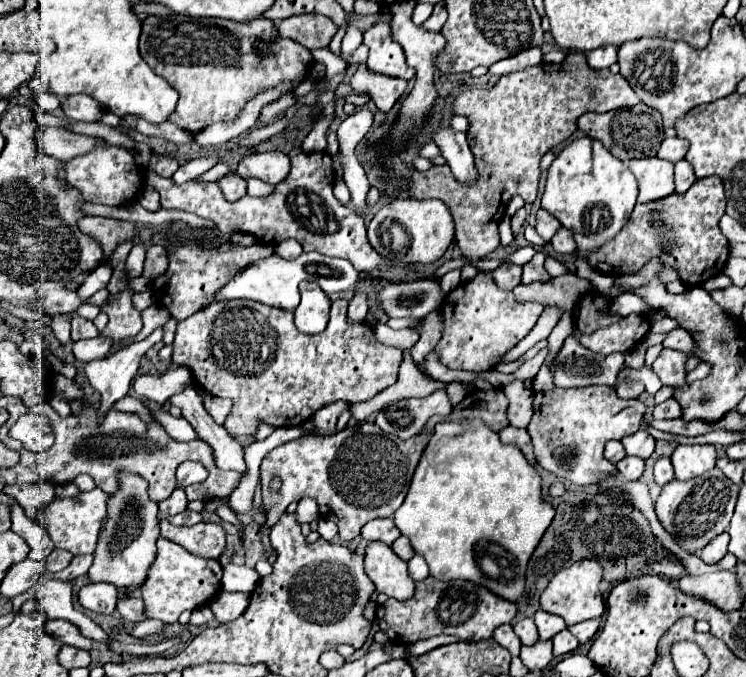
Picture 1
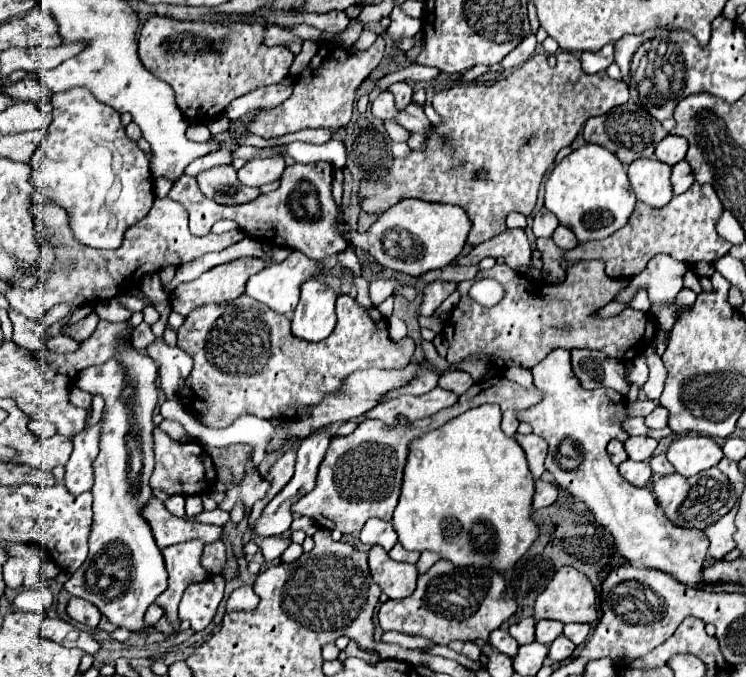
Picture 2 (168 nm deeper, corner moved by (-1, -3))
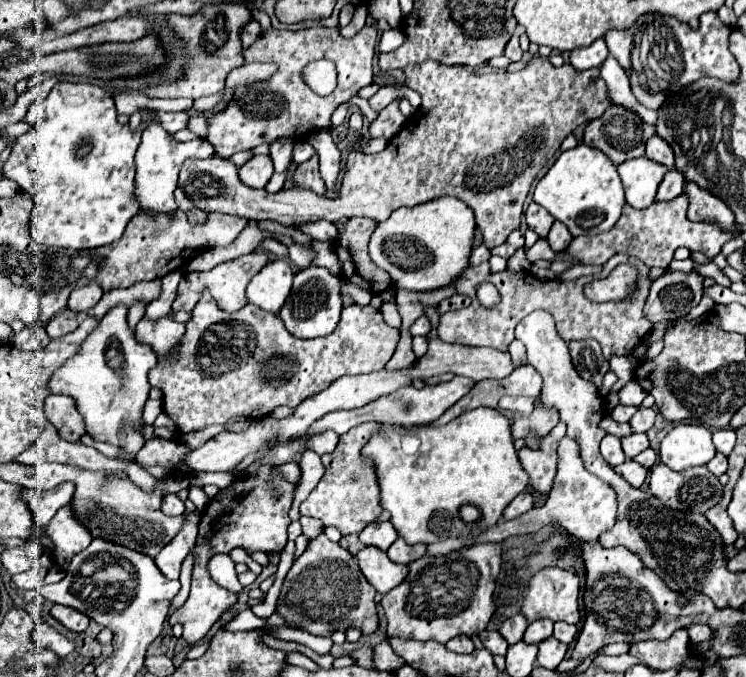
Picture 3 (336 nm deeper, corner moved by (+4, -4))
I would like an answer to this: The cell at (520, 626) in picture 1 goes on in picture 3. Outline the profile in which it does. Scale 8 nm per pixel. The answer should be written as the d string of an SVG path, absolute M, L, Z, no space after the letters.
M515 615L515 617L507 619L507 621L503 621L499 633L507 639L509 645L515 645L517 641L523 639L525 629L527 629L527 619L523 615Z

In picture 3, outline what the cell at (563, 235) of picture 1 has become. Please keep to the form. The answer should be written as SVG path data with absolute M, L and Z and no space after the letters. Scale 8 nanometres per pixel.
M559 221L553 223L553 227L551 227L549 235L547 235L547 241L549 241L549 245L551 245L553 251L563 251L563 249L571 243L571 239L573 239L573 235L571 235L569 229L567 229L563 223L559 223Z

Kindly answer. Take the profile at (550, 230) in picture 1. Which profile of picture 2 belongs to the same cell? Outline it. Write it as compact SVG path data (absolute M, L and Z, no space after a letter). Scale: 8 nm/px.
M542 208L542 210L534 216L532 232L534 232L536 238L550 238L556 228L558 228L558 218L556 218L550 210Z

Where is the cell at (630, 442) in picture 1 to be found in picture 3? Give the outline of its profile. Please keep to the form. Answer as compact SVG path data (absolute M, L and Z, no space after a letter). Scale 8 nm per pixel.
M633 433L629 437L623 437L621 443L623 443L623 453L627 459L633 459L635 455L639 455L641 451L649 447L649 439L645 433Z

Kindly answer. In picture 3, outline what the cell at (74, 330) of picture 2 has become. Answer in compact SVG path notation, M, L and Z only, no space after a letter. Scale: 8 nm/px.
M63 309L57 313L49 323L47 323L47 333L49 337L63 337L67 333L73 333L79 327L79 317L71 309Z

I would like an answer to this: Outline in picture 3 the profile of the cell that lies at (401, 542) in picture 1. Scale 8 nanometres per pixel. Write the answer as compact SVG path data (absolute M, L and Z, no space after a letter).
M399 537L399 539L389 547L387 555L389 555L389 559L395 561L395 563L411 563L411 561L415 561L415 559L419 559L419 557L425 555L425 547L427 547L427 545L423 545L423 543L407 545L407 543Z

